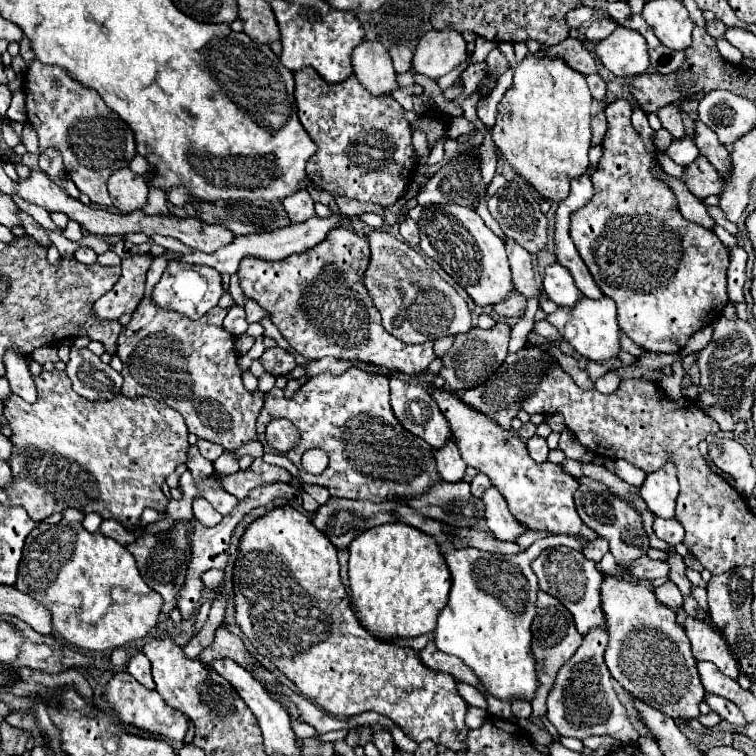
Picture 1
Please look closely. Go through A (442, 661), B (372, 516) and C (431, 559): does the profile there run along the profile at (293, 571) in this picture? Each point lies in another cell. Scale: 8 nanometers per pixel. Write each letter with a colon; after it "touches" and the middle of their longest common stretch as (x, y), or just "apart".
A: touches (436, 669)
B: touches (324, 534)
C: touches (365, 627)

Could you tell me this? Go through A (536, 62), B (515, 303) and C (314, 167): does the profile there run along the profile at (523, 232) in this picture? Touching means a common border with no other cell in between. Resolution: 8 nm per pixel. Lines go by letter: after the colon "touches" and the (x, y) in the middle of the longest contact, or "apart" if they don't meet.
A: touches (524, 181)
B: apart
C: apart

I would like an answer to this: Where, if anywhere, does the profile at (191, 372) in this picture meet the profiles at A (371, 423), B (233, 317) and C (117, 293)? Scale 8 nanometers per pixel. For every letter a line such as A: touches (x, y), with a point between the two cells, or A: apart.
A: touches (258, 415)
B: touches (224, 327)
C: touches (144, 287)

